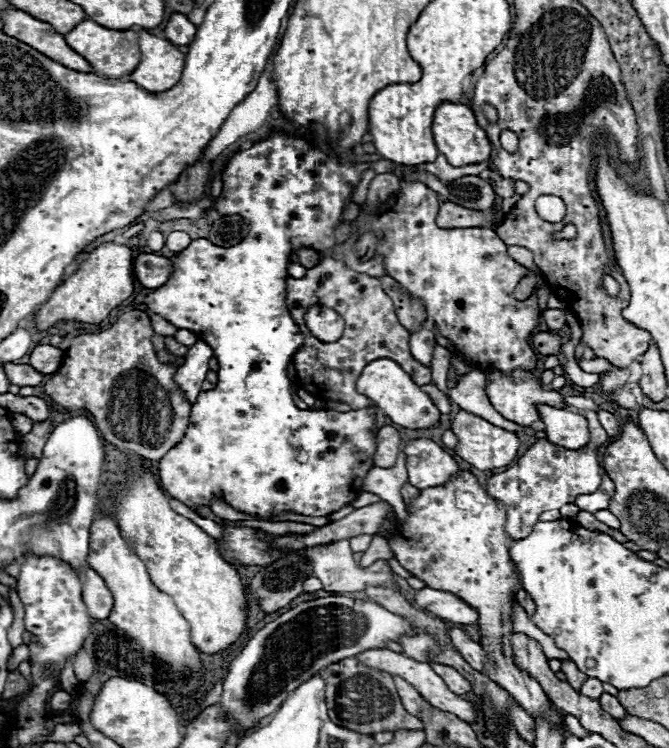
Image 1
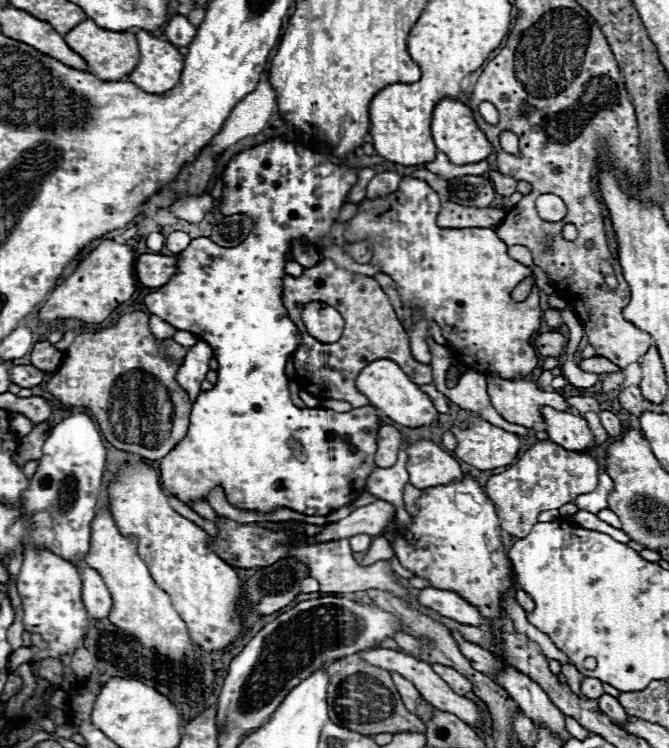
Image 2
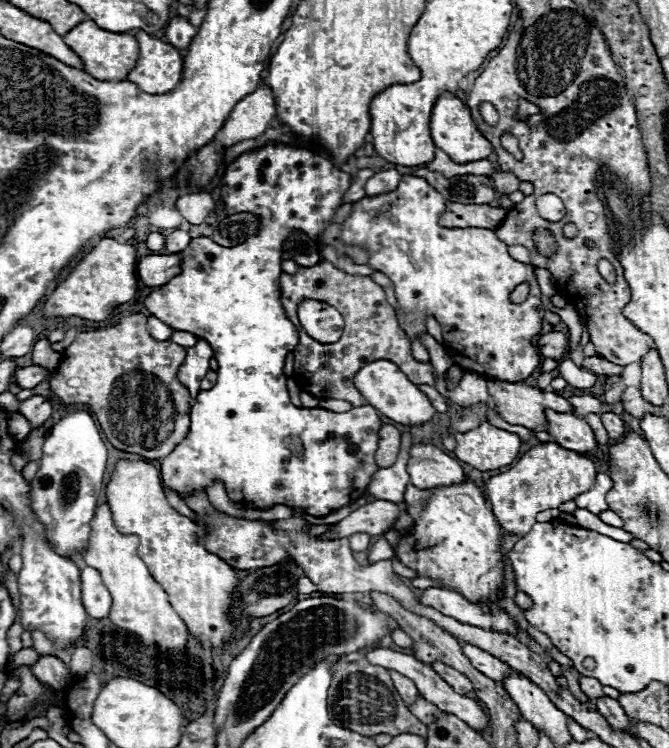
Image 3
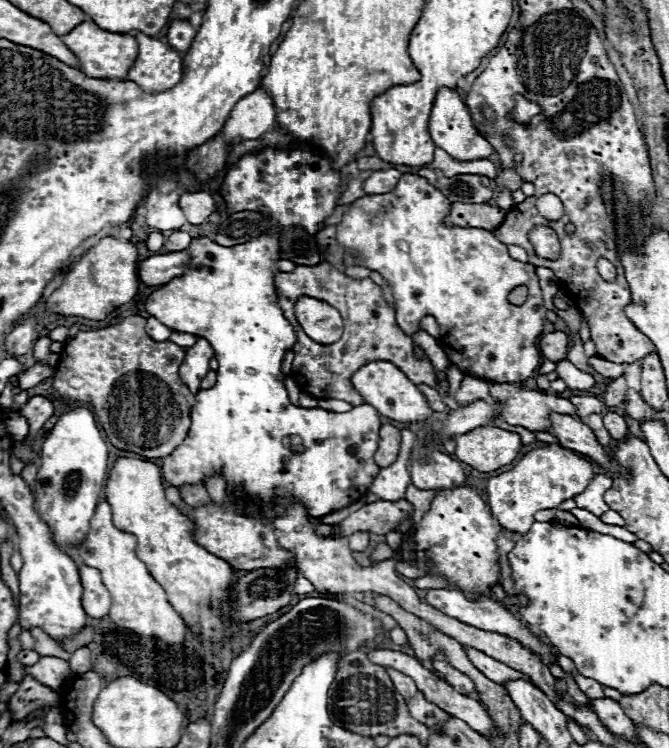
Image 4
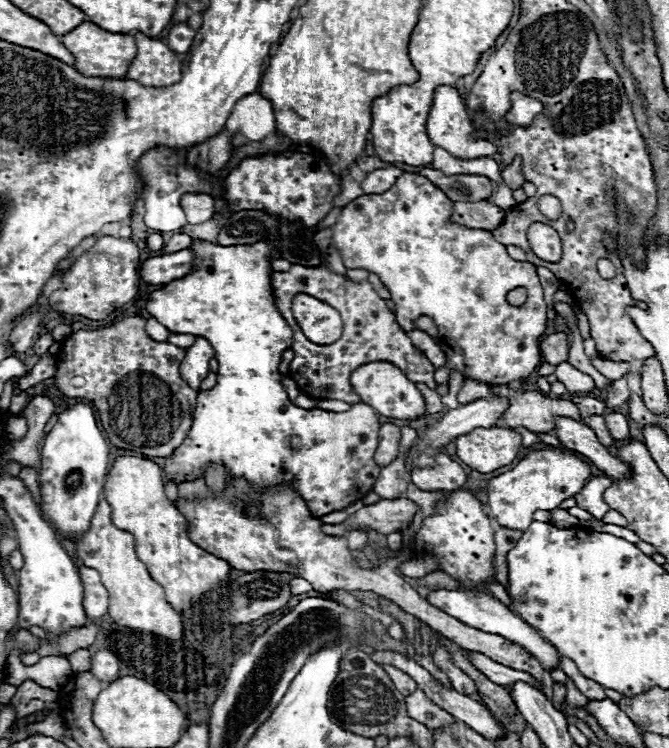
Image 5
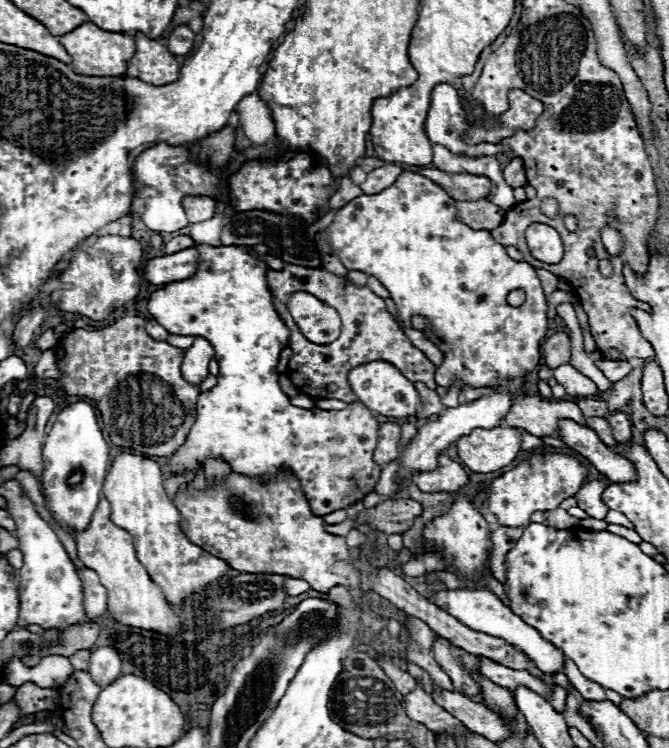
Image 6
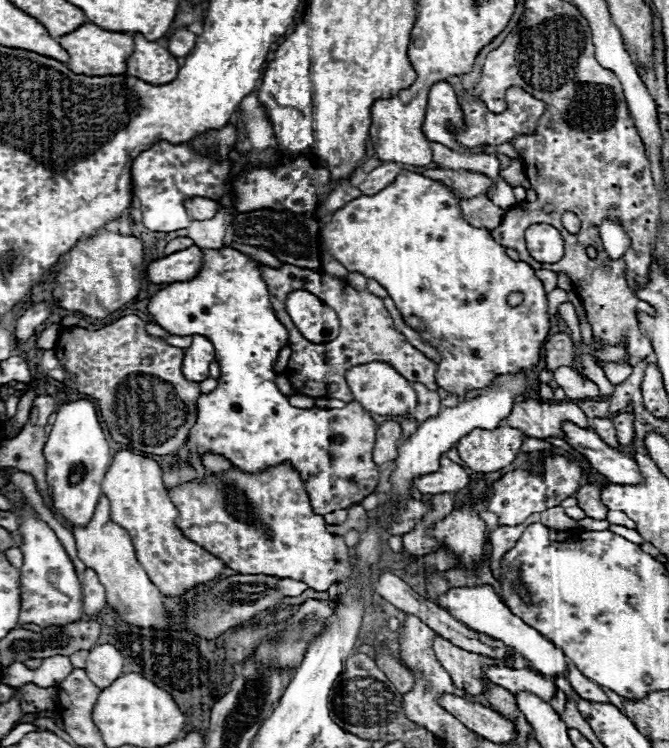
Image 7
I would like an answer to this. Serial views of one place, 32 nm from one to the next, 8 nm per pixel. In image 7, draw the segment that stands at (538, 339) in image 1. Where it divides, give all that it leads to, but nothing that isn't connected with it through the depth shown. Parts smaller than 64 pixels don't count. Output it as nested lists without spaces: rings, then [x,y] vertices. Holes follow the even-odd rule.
[[[558,332],[544,342],[544,356],[546,356],[546,368],[552,372],[560,366],[576,368],[572,362],[572,358],[574,358],[572,338],[566,332]]]

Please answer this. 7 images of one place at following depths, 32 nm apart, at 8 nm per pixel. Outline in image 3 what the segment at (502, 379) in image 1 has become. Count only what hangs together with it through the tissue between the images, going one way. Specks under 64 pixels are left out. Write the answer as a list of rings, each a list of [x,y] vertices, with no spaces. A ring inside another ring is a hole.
[[[488,378],[488,392],[494,400],[496,412],[510,424],[534,430],[538,424],[546,424],[544,408],[556,412],[572,412],[566,398],[556,392],[538,390],[526,382],[504,382]]]

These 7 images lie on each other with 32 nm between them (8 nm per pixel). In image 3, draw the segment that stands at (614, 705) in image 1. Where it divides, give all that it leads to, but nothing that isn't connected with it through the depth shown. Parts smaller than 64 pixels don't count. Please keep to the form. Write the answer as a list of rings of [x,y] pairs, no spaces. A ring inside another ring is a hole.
[[[602,696],[602,698],[596,700],[596,708],[608,720],[608,724],[612,724],[612,728],[620,728],[620,730],[628,732],[630,718],[624,714],[622,706],[618,704],[618,700],[614,700],[610,696]]]

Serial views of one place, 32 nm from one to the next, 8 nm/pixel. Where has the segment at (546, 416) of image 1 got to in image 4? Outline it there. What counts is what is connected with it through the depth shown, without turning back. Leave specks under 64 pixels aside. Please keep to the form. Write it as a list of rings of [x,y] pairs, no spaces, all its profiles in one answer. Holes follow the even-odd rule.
[[[552,412],[550,422],[552,422],[552,426],[548,432],[558,438],[560,446],[574,450],[574,452],[580,452],[580,454],[586,454],[590,460],[604,466],[610,474],[620,470],[620,466],[612,460],[612,456],[606,454],[604,448],[596,442],[592,428],[588,424],[584,424],[580,418]]]

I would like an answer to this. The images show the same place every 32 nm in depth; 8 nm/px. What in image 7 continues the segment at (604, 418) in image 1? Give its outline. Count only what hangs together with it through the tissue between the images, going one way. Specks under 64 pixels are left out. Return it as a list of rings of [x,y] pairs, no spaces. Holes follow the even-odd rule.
[[[614,414],[612,418],[612,424],[616,428],[616,438],[622,446],[630,446],[632,444],[632,438],[634,438],[634,418],[632,414]]]

